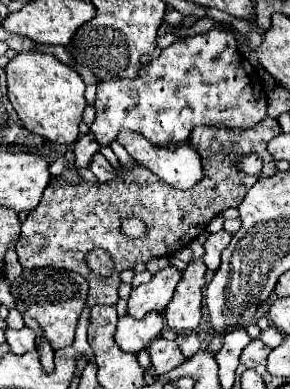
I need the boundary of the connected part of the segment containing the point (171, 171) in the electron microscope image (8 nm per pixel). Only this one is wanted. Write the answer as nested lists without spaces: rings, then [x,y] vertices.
[[[123,130],[117,142],[121,142],[125,150],[141,166],[155,172],[163,182],[169,182],[169,186],[175,186],[179,190],[189,190],[191,186],[195,186],[195,182],[203,178],[201,158],[187,142],[181,144],[179,148],[165,150],[131,130]]]

